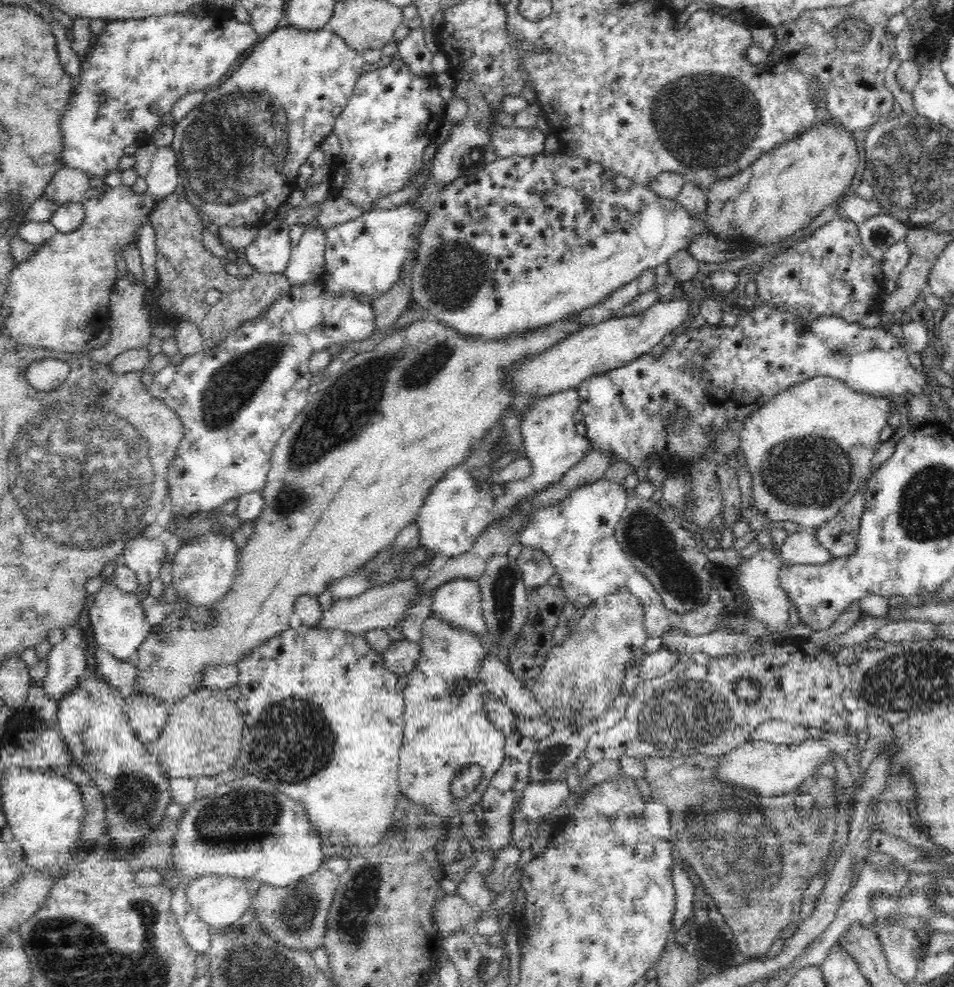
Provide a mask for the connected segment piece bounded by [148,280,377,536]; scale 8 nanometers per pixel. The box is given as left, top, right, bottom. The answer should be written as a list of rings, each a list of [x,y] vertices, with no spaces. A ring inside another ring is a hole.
[[[318,280],[303,285],[292,285],[292,292],[285,296],[263,319],[258,319],[255,323],[248,322],[241,324],[234,332],[231,332],[220,344],[210,350],[205,348],[202,352],[196,352],[187,357],[176,359],[169,366],[162,368],[154,374],[154,381],[149,386],[149,391],[160,400],[164,401],[182,420],[184,425],[184,436],[180,446],[176,451],[175,459],[171,462],[170,475],[168,475],[169,494],[171,495],[172,516],[168,524],[164,527],[165,536],[176,534],[180,526],[188,519],[195,519],[196,516],[206,516],[214,512],[219,506],[228,502],[230,498],[237,499],[239,496],[247,495],[249,492],[261,491],[265,486],[268,473],[271,468],[271,458],[274,447],[279,438],[288,430],[289,425],[303,411],[307,405],[308,388],[310,379],[309,363],[310,357],[316,350],[325,350],[332,345],[344,345],[352,342],[365,340],[376,333],[376,313],[371,304],[364,304],[354,299],[333,299],[325,292],[325,288],[320,287]]]

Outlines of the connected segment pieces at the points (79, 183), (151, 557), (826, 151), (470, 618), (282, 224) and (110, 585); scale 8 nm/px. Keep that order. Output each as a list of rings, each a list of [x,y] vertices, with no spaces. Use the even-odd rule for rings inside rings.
[[[64,166],[48,183],[45,197],[60,204],[81,202],[90,188],[90,178],[82,170]]]
[[[138,536],[128,541],[121,560],[137,574],[139,584],[148,585],[160,576],[162,562],[166,558],[164,537],[150,539]]]
[[[834,119],[832,123],[822,122],[798,139],[766,152],[738,175],[718,180],[706,190],[707,231],[739,250],[770,247],[808,226],[812,218],[849,190],[858,166],[853,135]]]
[[[456,579],[439,586],[432,594],[431,618],[463,631],[484,635],[493,642],[484,626],[477,581]]]
[[[276,218],[259,229],[259,236],[244,251],[246,261],[256,272],[261,275],[276,275],[286,271],[293,250],[290,228],[285,220]]]
[[[101,576],[99,578],[101,589],[89,608],[90,626],[92,626],[89,637],[114,658],[132,661],[138,648],[151,633],[152,625],[147,621],[137,594],[124,592],[113,582],[103,580]]]

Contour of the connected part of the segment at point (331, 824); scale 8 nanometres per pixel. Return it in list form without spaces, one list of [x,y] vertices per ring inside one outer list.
[[[302,624],[297,628],[288,628],[283,630],[278,636],[267,640],[267,643],[264,643],[263,646],[256,647],[254,652],[252,652],[248,658],[244,659],[243,662],[236,663],[235,665],[239,668],[238,685],[241,692],[240,697],[237,699],[237,703],[240,706],[240,713],[243,714],[244,723],[246,723],[244,728],[244,738],[242,740],[242,754],[239,756],[239,759],[243,762],[243,764],[250,764],[250,766],[244,766],[244,768],[242,768],[244,773],[259,777],[260,780],[266,780],[268,783],[270,783],[270,785],[272,785],[274,789],[280,790],[280,792],[283,794],[292,797],[296,802],[300,803],[300,805],[304,807],[309,821],[318,829],[319,835],[322,836],[322,840],[324,840],[324,844],[332,844],[332,846],[336,848],[350,848],[352,845],[373,846],[378,843],[380,836],[382,836],[382,834],[388,830],[388,826],[392,824],[392,818],[395,816],[397,804],[399,799],[402,798],[399,790],[398,762],[400,762],[400,754],[404,748],[404,728],[406,728],[405,722],[407,711],[404,698],[405,687],[402,686],[400,682],[398,682],[400,675],[392,672],[391,669],[387,667],[383,653],[378,652],[375,648],[371,647],[371,644],[369,644],[365,633],[344,632],[343,629],[340,628],[319,628],[318,626],[310,627],[308,625]]]

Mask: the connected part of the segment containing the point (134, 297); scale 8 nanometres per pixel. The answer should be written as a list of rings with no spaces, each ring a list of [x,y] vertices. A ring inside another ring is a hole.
[[[127,274],[123,279],[118,279],[113,287],[110,298],[110,339],[100,349],[89,350],[91,360],[97,360],[102,365],[108,365],[119,354],[128,349],[136,349],[147,346],[150,340],[149,312],[144,307],[144,298],[147,288],[142,282],[134,280],[132,275]]]

